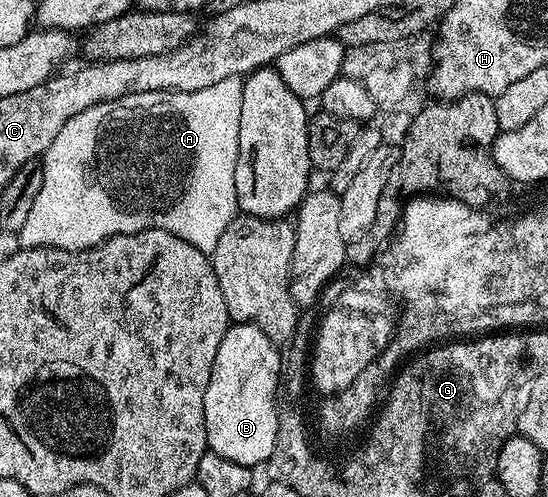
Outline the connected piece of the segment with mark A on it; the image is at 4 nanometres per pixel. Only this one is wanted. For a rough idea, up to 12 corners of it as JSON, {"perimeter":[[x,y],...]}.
{"perimeter":[[243,80],[74,115],[23,248],[238,216]]}

